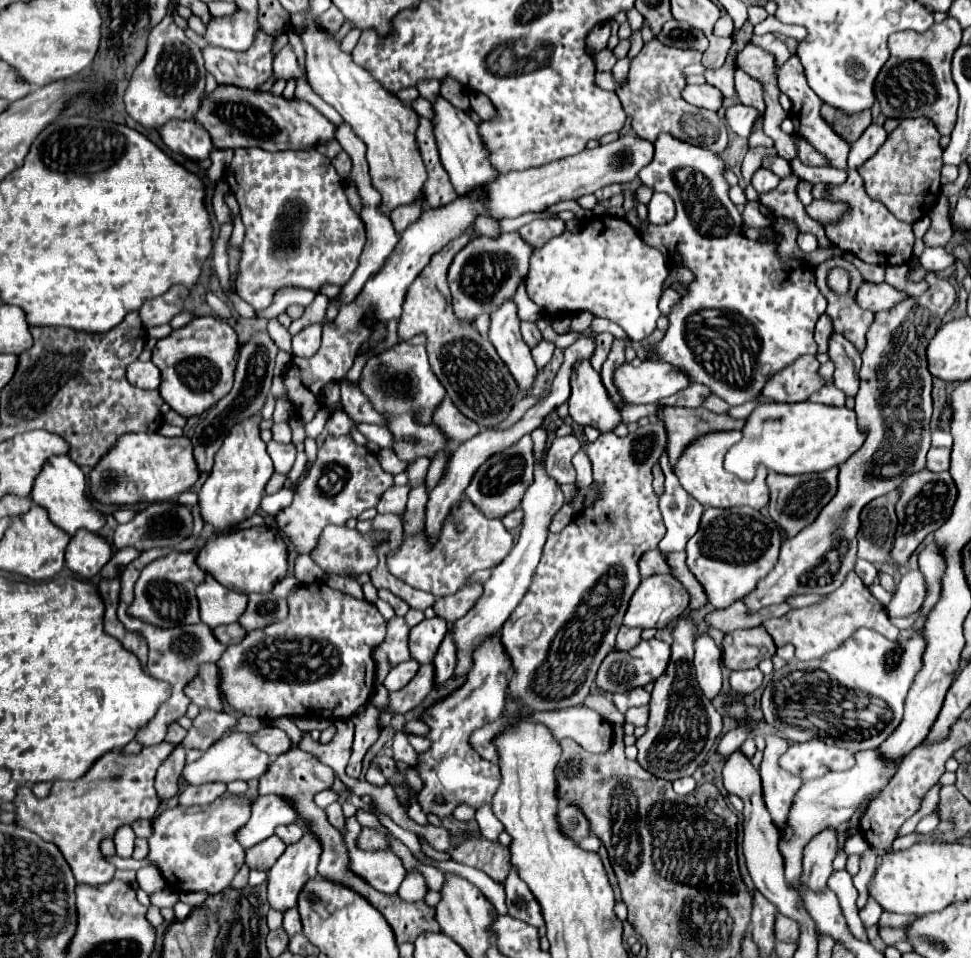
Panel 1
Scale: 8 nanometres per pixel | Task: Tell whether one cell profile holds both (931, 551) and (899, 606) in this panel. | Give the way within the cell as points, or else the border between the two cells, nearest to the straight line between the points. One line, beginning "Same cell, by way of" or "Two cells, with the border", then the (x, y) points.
Two cells, with the border (919, 569), (922, 571), (922, 574), (925, 575), (928, 587), (925, 602), (922, 604), (920, 610)

